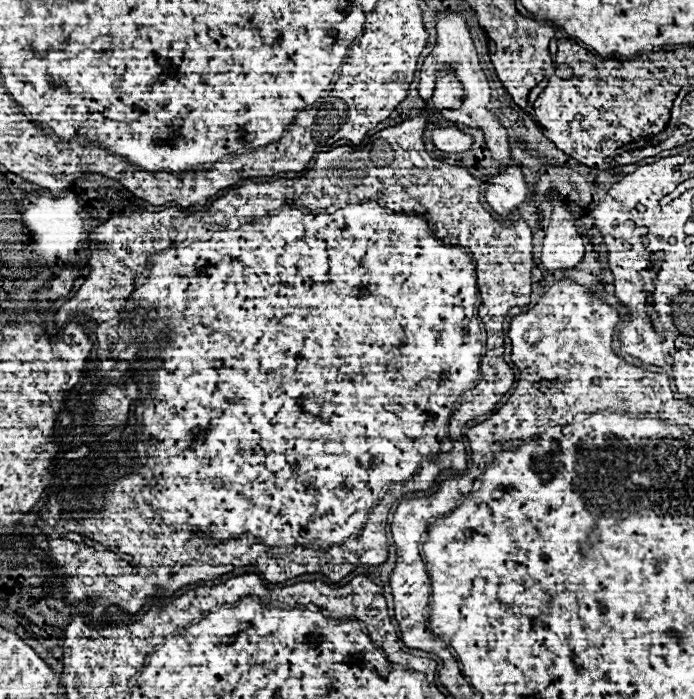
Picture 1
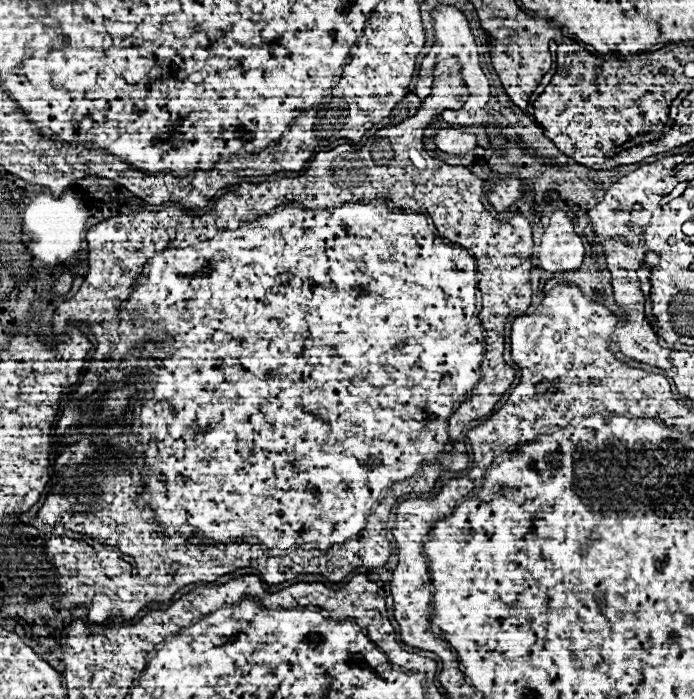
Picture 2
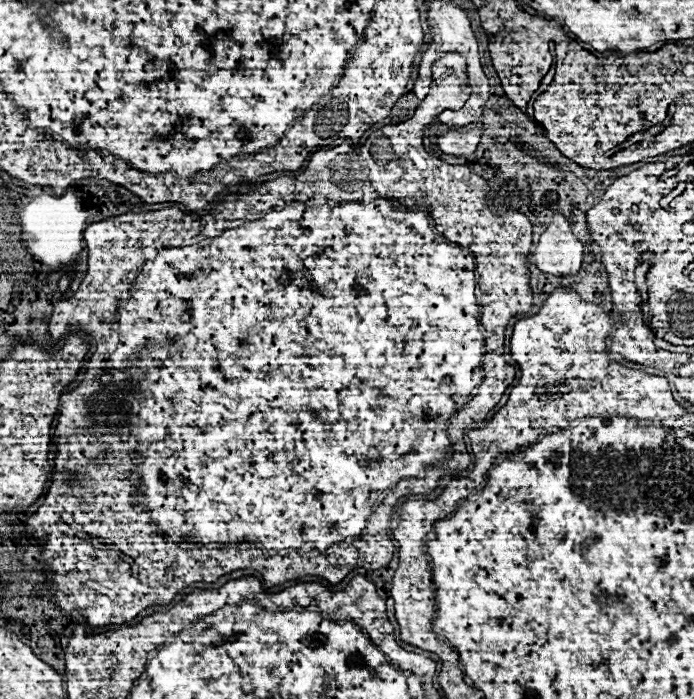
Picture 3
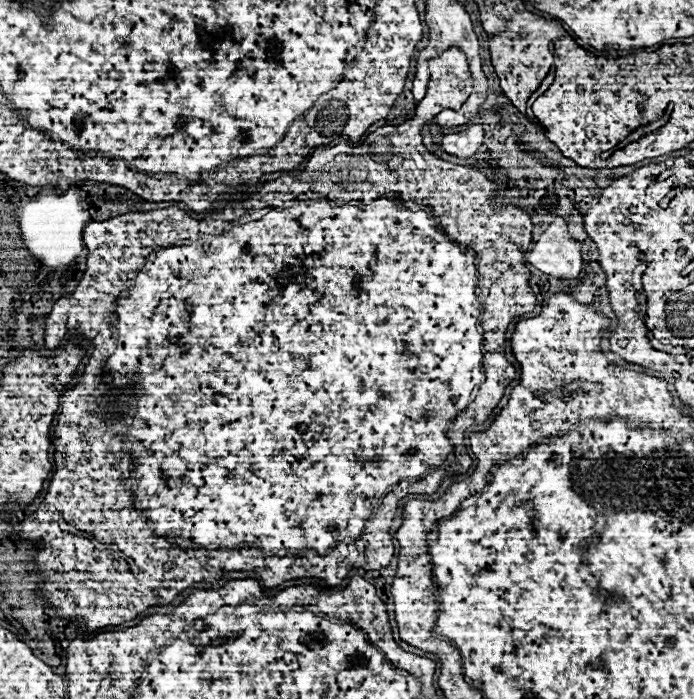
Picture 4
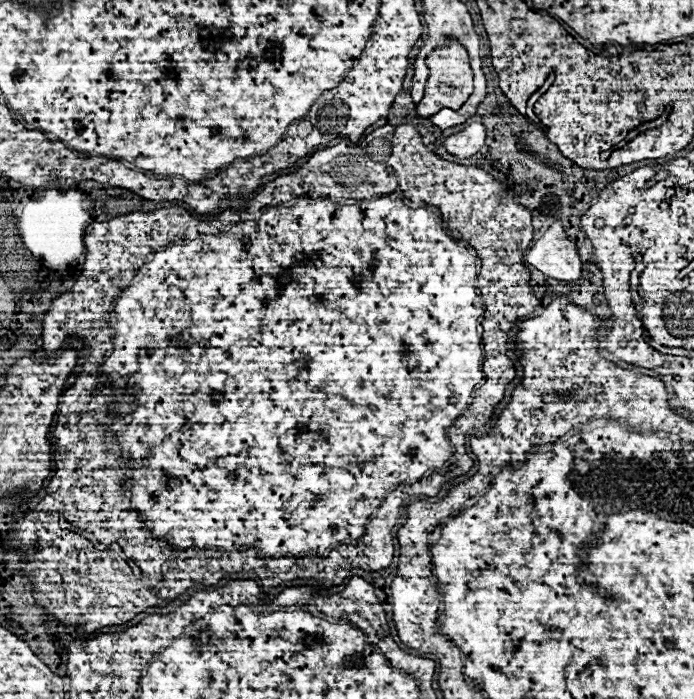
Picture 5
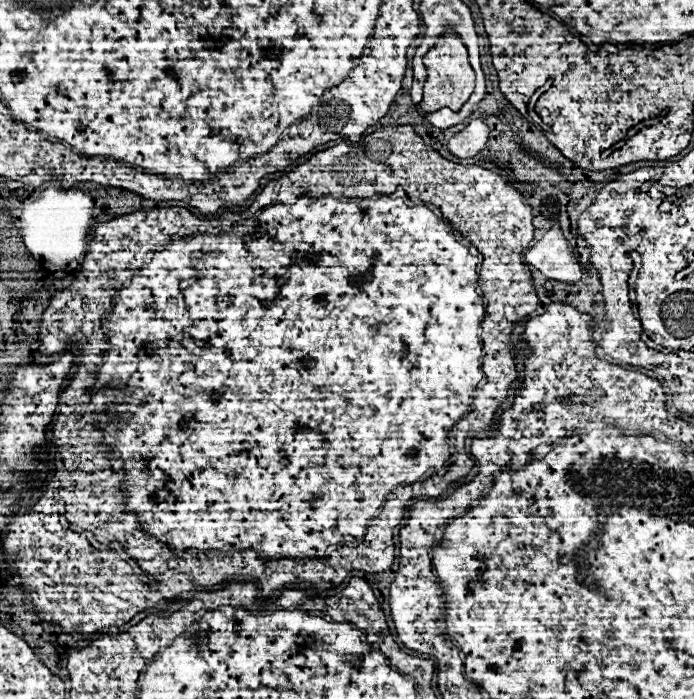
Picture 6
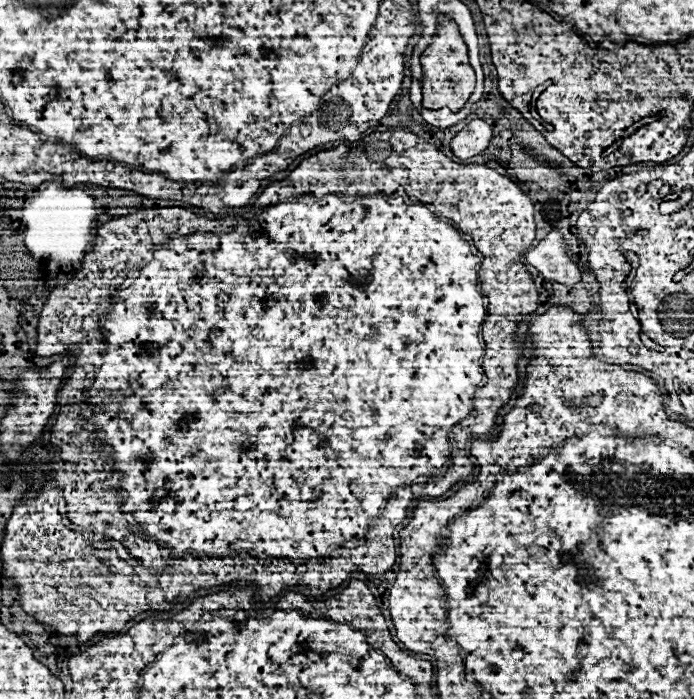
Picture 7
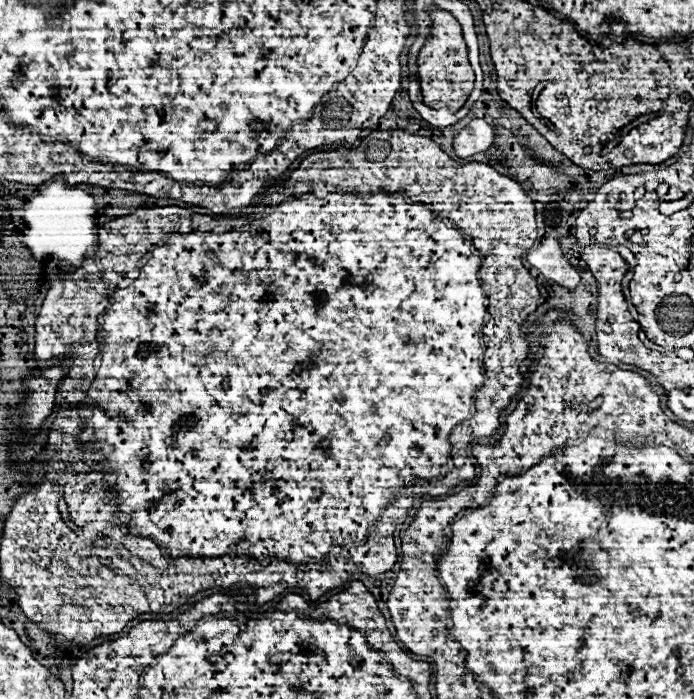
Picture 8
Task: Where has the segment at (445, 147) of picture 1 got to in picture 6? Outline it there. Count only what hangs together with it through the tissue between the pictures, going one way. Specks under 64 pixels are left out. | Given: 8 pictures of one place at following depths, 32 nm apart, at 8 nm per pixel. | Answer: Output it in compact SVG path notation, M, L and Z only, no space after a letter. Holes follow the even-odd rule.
M472 120L462 132L448 140L448 150L458 158L472 158L486 146L488 134L490 130L482 120Z

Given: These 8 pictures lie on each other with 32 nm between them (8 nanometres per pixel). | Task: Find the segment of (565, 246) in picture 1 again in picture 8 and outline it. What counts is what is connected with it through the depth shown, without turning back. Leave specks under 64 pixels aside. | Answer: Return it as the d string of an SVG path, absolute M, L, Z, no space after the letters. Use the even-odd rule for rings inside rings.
M556 232L546 236L540 242L540 246L536 250L532 250L526 258L546 278L558 282L560 286L564 286L568 290L574 290L578 286L578 282L580 282L580 272L564 256L564 252L560 248L560 236Z

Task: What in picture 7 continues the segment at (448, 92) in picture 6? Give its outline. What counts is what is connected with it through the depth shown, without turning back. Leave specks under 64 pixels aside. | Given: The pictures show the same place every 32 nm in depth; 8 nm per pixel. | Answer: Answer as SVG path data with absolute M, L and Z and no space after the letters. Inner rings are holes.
M440 18L444 22L434 36L434 42L426 48L422 54L422 68L424 68L424 80L422 80L422 106L430 110L438 110L448 107L453 112L458 112L470 98L474 90L474 70L468 62L468 50L466 44L456 28L456 24L448 18Z

